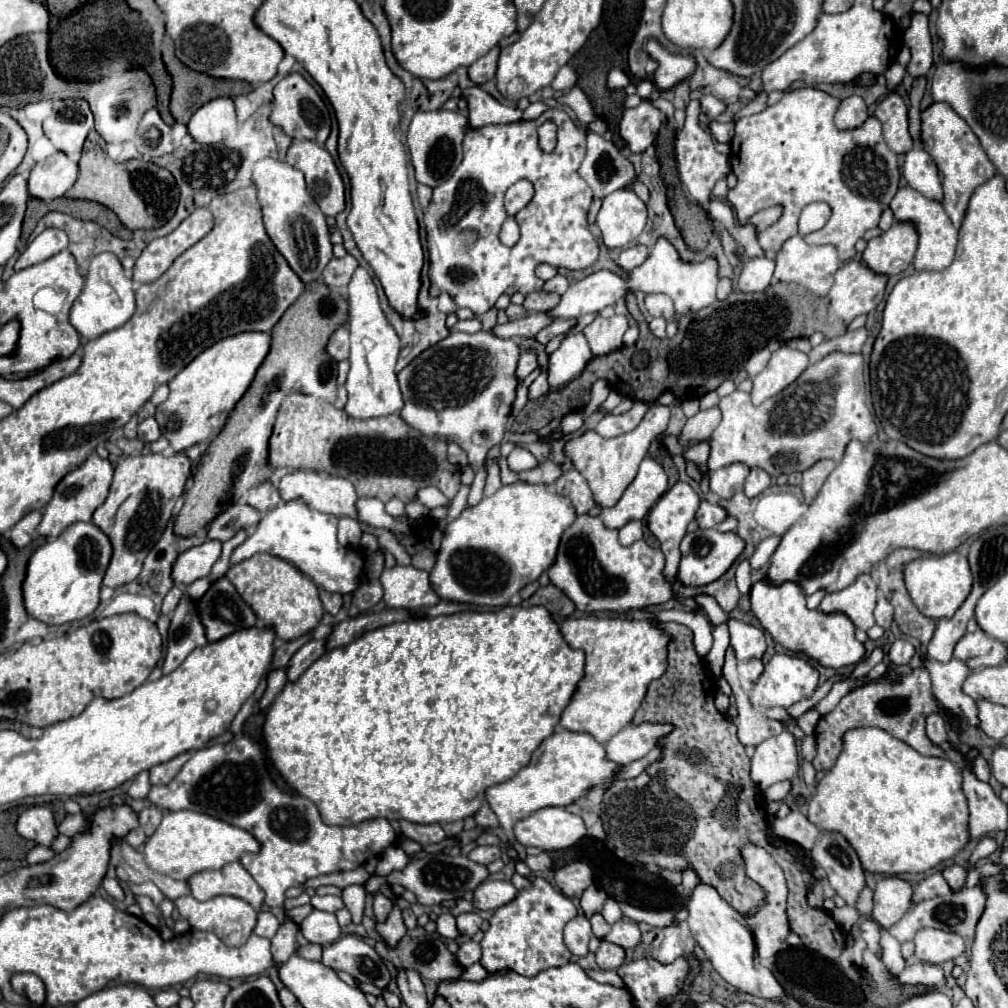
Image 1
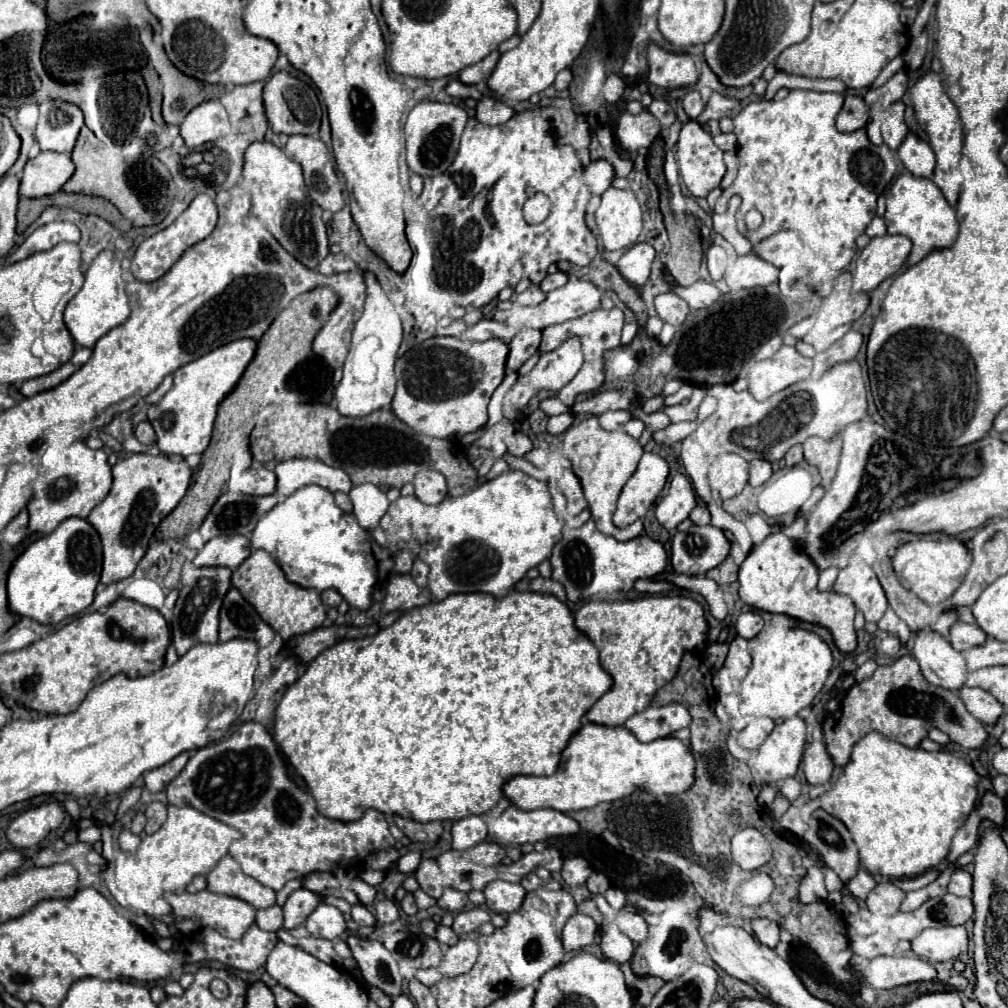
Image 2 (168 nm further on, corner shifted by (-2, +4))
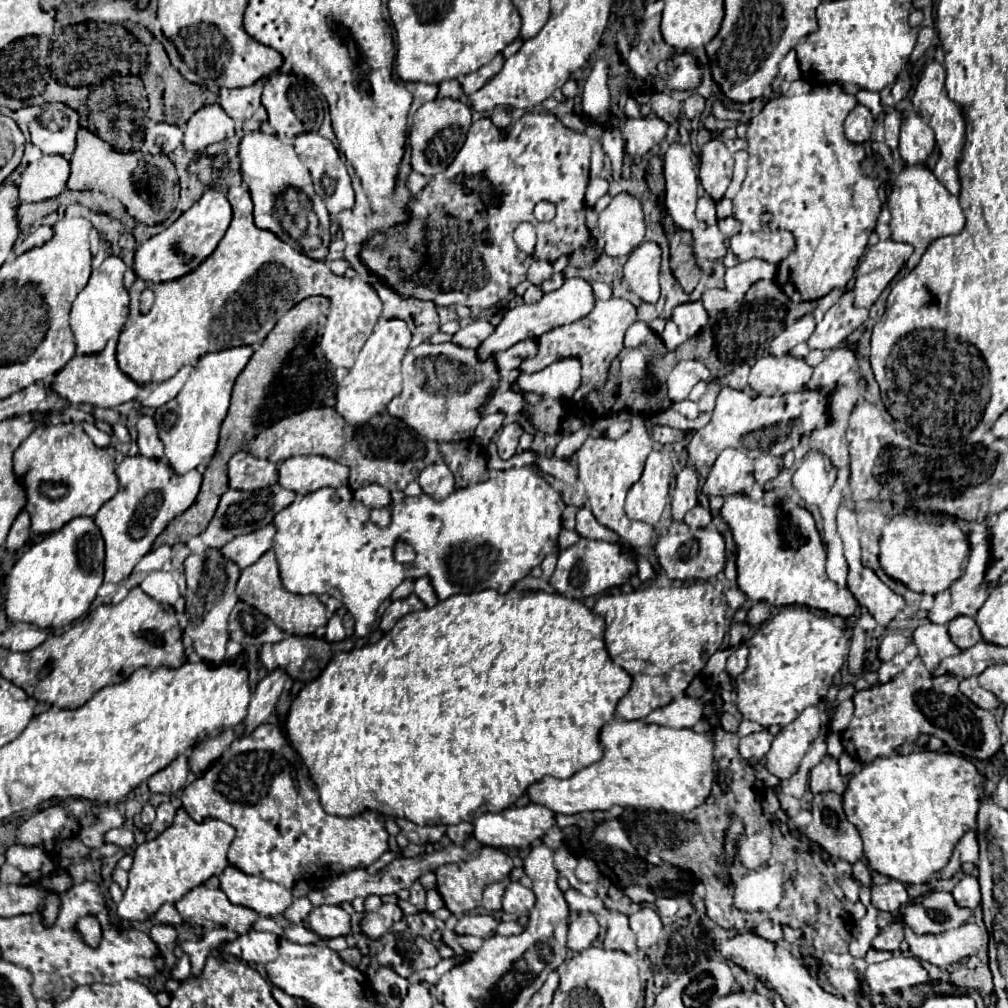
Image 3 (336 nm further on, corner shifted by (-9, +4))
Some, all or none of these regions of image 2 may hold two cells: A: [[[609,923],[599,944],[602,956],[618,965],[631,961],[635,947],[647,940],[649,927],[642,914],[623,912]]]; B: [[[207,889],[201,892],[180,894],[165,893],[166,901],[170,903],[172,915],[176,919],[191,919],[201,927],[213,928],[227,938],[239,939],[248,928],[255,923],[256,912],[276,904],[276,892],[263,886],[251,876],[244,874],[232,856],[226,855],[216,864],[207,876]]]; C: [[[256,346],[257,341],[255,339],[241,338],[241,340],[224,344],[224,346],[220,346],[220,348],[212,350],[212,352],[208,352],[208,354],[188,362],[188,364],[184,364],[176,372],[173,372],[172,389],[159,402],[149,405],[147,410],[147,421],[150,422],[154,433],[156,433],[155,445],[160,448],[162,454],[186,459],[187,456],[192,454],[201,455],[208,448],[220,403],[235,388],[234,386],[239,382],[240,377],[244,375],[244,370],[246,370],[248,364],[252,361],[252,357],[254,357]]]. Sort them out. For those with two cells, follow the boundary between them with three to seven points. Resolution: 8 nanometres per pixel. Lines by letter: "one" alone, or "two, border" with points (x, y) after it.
A: two, border (614, 921), (615, 925), (636, 945)
B: two, border (206, 889), (239, 897), (257, 910)
C: one

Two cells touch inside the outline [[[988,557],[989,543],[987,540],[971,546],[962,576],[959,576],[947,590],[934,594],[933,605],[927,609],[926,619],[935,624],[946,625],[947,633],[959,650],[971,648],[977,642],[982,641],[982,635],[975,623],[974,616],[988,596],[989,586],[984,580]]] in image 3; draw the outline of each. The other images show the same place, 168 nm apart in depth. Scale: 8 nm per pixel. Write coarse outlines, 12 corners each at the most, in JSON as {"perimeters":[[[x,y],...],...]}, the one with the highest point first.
{"perimeters":[[[989,543],[970,547],[962,576],[934,594],[926,619],[974,617],[988,596]],[[955,616],[947,633],[959,650],[982,641],[974,617]]]}

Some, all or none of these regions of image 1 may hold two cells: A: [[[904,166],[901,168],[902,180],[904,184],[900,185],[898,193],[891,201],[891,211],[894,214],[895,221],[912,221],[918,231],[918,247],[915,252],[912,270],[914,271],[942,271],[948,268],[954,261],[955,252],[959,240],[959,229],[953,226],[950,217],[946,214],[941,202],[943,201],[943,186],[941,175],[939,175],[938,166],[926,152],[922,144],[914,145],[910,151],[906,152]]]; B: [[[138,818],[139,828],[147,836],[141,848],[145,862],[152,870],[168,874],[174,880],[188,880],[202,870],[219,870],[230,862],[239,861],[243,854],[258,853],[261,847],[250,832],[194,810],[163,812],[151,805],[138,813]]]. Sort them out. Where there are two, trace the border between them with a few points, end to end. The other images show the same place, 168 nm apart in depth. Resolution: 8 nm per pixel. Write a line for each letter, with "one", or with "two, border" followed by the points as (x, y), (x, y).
A: two, border (905, 183), (923, 195), (940, 203)
B: two, border (165, 812), (155, 830), (147, 837)

